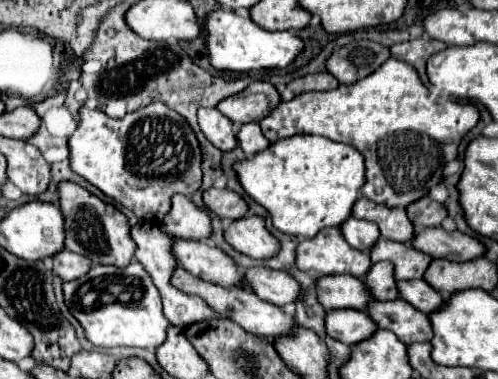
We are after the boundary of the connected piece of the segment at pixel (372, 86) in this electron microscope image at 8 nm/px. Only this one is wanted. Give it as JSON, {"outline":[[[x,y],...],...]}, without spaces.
{"outline":[[[389,58],[381,68],[355,84],[339,84],[327,92],[303,92],[289,102],[279,102],[279,108],[259,124],[269,142],[309,132],[351,144],[363,154],[367,166],[361,192],[377,204],[405,208],[441,182],[441,176],[433,172],[457,156],[461,138],[477,120],[479,110],[473,104],[435,100],[421,84],[413,66]]]}

